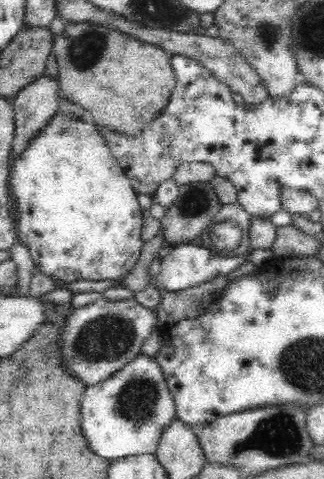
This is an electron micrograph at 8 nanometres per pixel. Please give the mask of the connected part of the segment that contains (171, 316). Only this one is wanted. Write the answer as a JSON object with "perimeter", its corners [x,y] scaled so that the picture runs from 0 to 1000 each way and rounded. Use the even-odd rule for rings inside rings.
{"perimeter":[[[670,574],[654,587],[636,587],[605,599],[559,608],[494,603],[494,633],[478,641],[485,683],[500,687],[556,666],[605,666],[630,653],[660,628],[676,628],[707,595],[704,576]]]}

